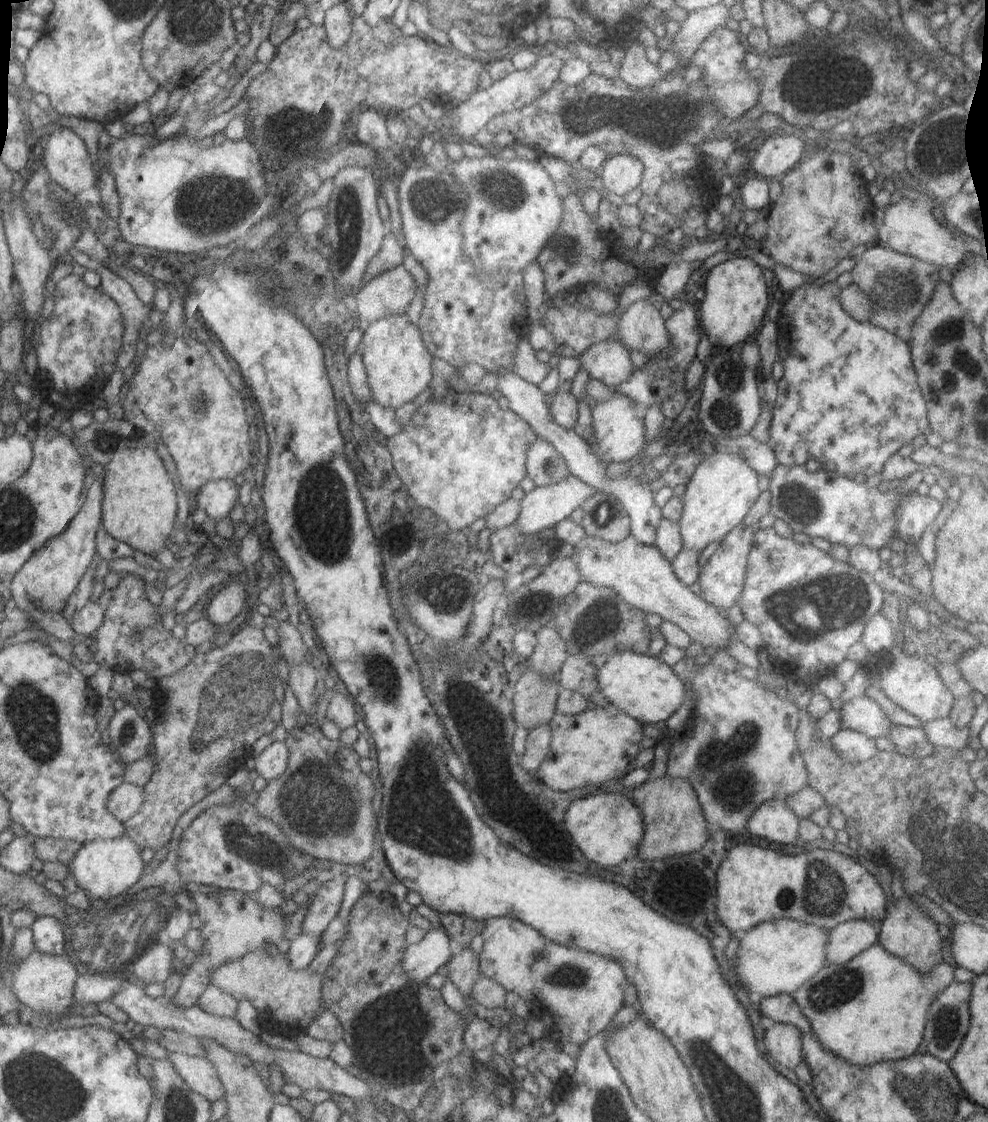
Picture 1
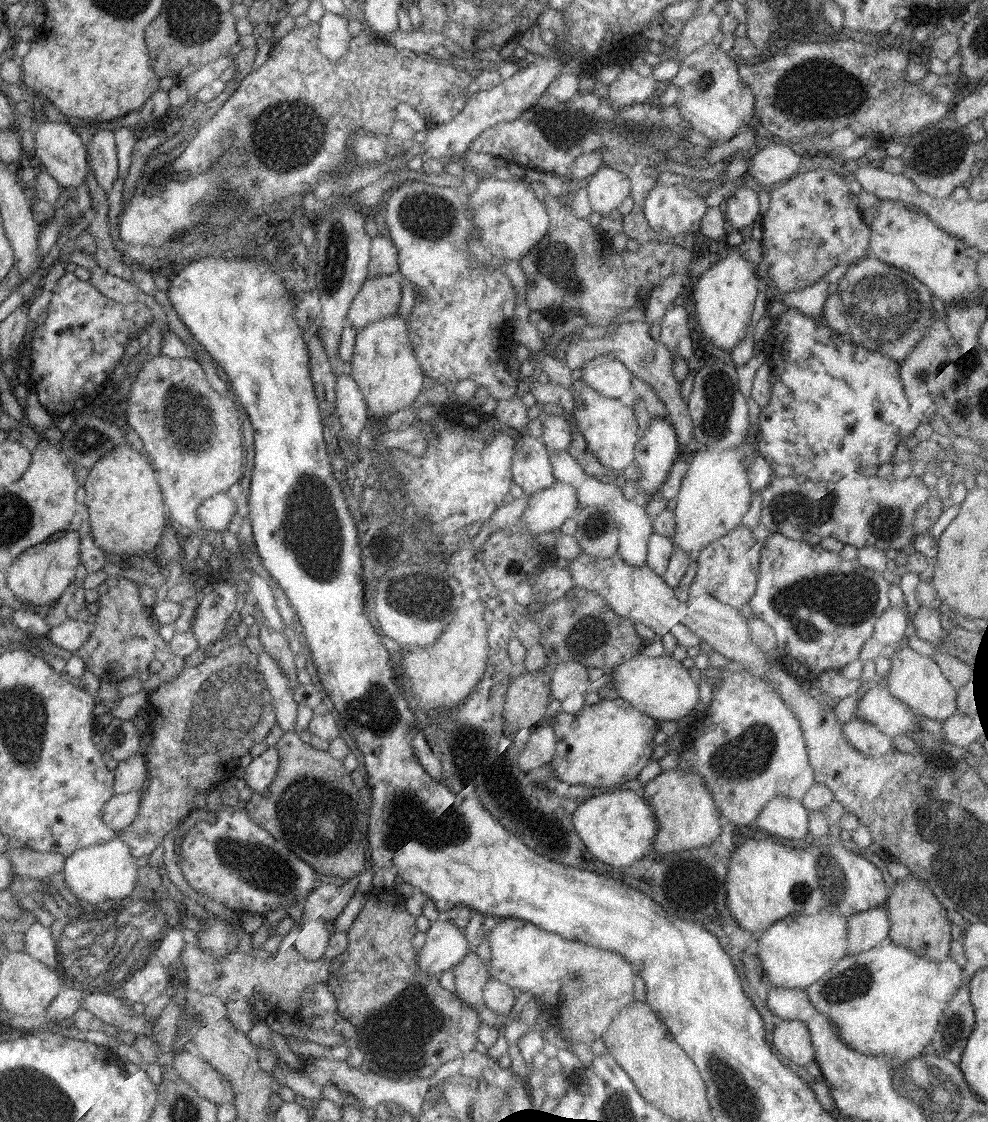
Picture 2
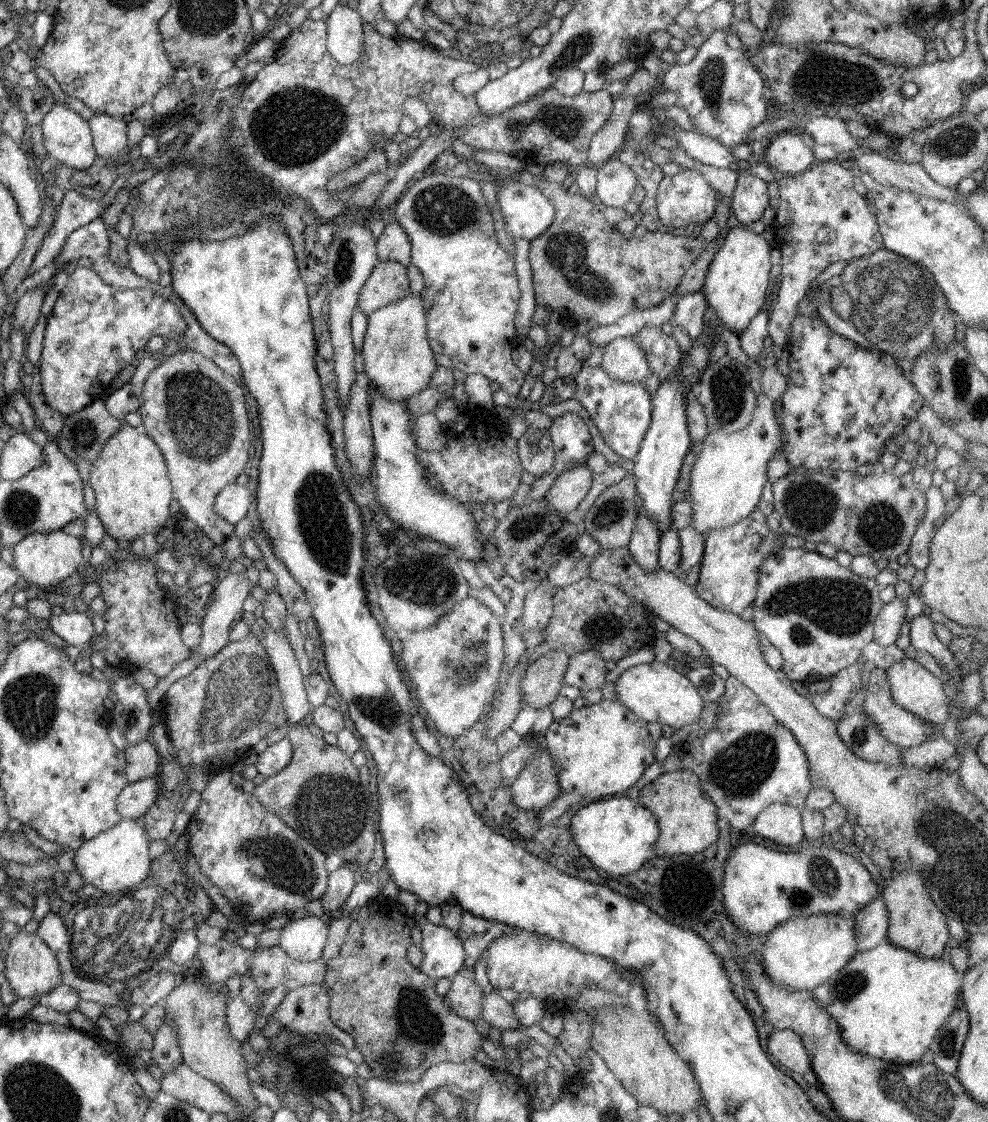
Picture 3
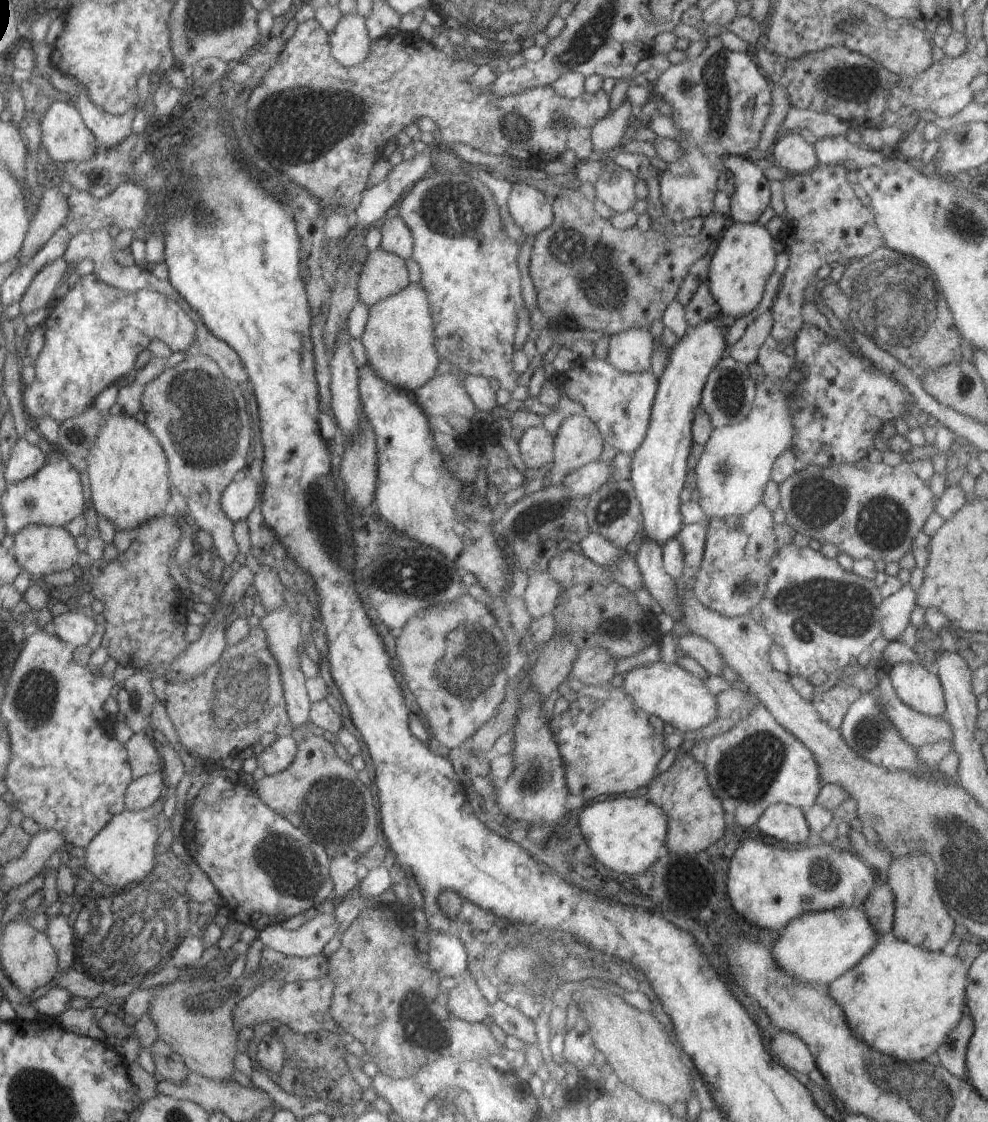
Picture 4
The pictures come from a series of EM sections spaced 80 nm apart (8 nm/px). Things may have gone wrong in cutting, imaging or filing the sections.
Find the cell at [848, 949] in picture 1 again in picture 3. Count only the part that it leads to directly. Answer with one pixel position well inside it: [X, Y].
[871, 924]

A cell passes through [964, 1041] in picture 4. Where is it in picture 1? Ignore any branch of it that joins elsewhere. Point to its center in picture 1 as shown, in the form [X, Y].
[948, 1018]

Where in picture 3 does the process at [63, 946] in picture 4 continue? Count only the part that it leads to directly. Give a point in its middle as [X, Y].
[51, 929]

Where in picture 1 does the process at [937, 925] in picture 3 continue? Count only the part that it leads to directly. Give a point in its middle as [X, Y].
[906, 932]

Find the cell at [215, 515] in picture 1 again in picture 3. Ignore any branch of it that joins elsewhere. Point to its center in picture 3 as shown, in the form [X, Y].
[234, 503]

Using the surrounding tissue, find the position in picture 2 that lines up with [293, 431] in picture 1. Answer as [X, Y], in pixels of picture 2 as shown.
[281, 444]

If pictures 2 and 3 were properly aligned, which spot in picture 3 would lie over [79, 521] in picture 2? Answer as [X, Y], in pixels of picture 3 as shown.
[87, 514]

